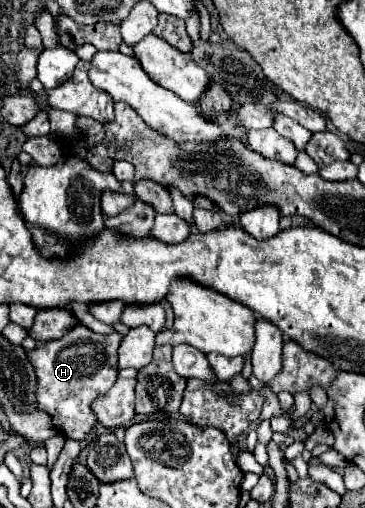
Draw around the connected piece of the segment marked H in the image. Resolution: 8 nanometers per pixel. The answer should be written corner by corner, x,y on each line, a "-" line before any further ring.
79,325
73,327
67,335
63,335
63,339
47,341
37,349
29,351
29,359
39,379
39,407
43,407
43,411
53,417
55,427
63,431
65,437
83,441
97,425
97,417
91,409
91,403
115,385
119,373
117,349
121,339
123,337
119,333
97,335
85,325

